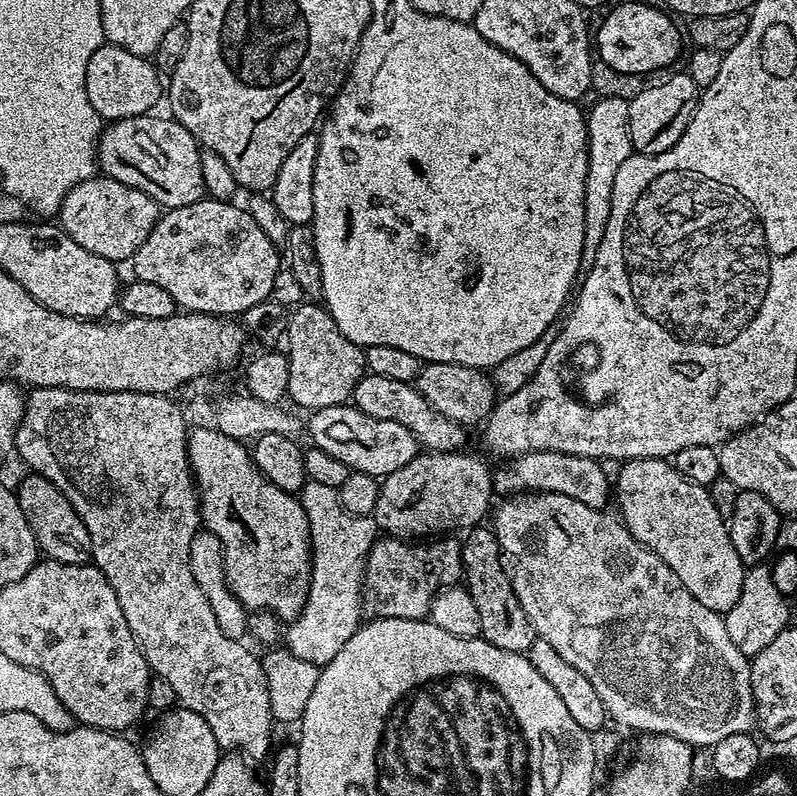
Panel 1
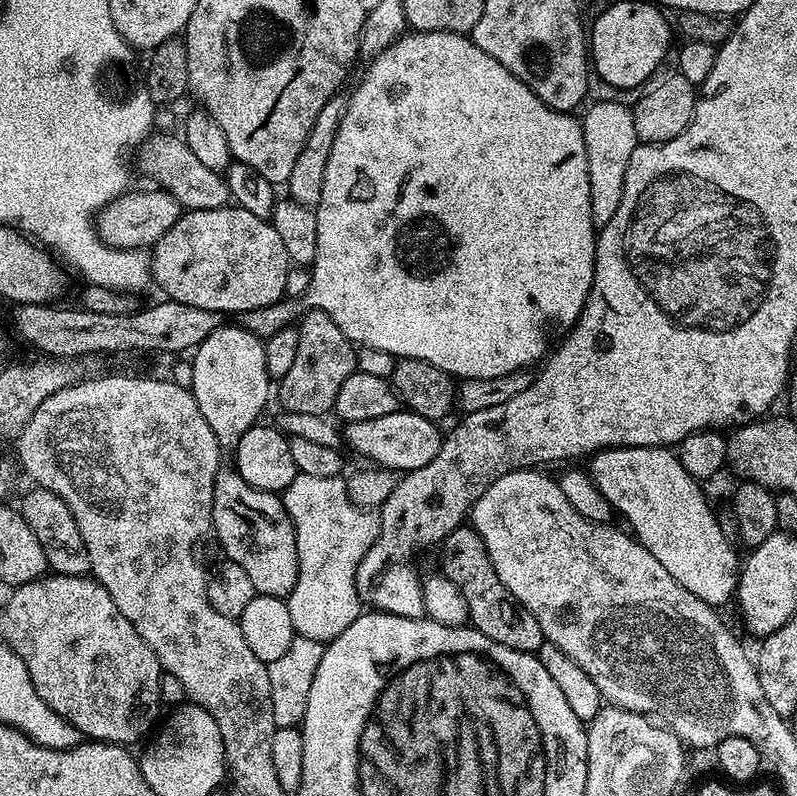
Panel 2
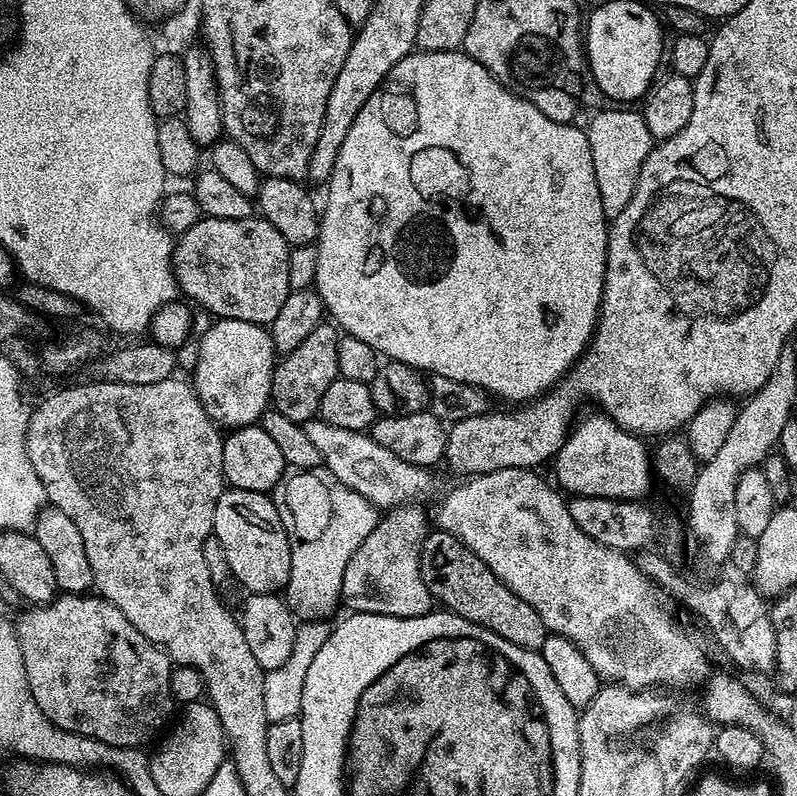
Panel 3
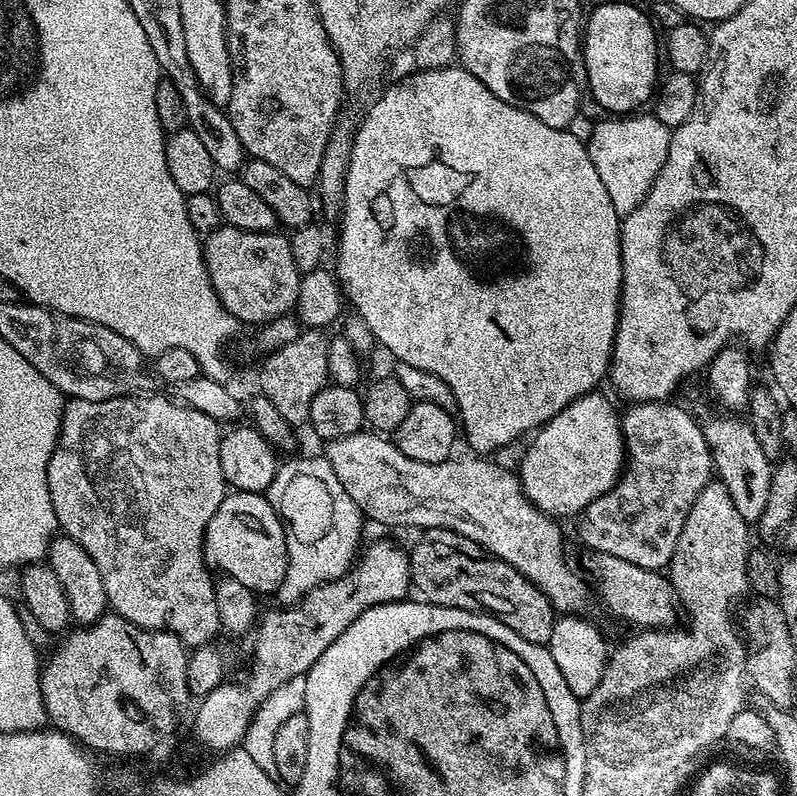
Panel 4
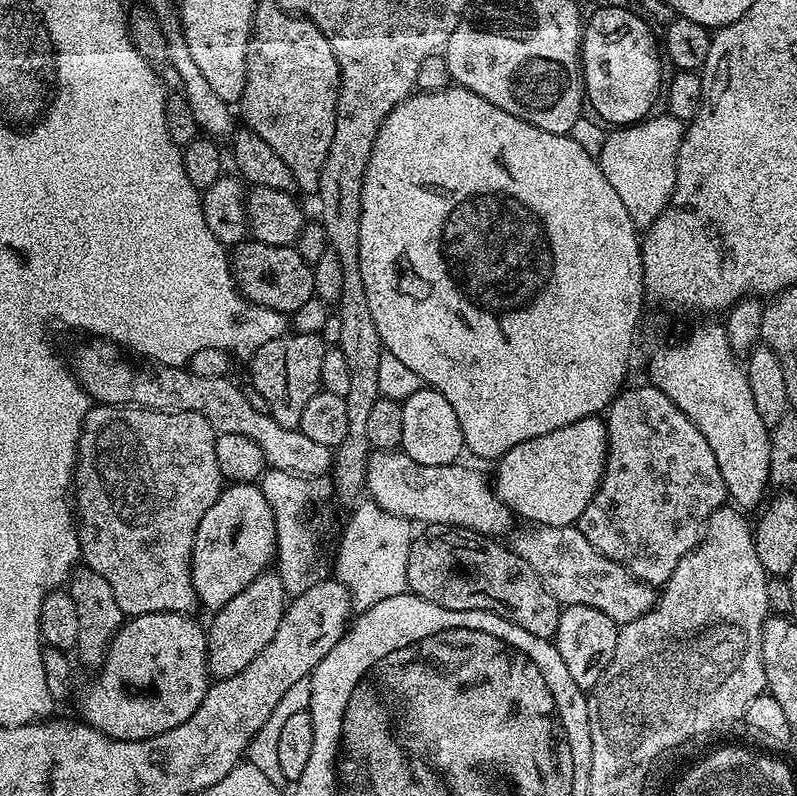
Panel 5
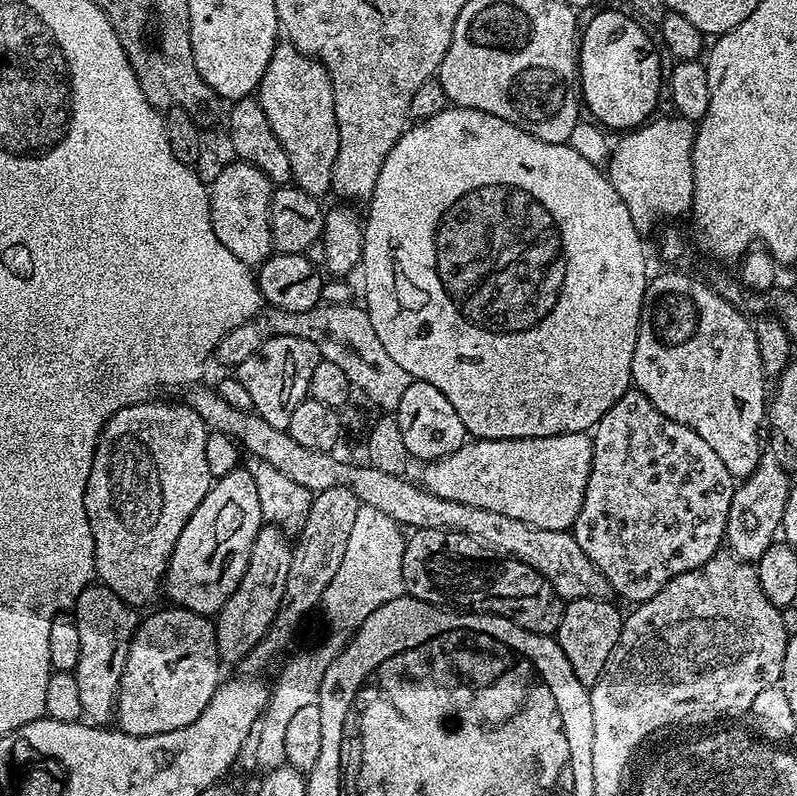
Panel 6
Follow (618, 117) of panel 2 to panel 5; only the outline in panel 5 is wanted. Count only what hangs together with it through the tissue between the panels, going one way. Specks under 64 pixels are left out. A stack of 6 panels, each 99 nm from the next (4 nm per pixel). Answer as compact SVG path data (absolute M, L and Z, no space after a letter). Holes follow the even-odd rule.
M655 116L609 131L597 157L603 176L617 191L622 206L626 207L626 212L640 230L647 230L657 220L672 197L678 150L682 146L686 127L685 121L673 116Z

